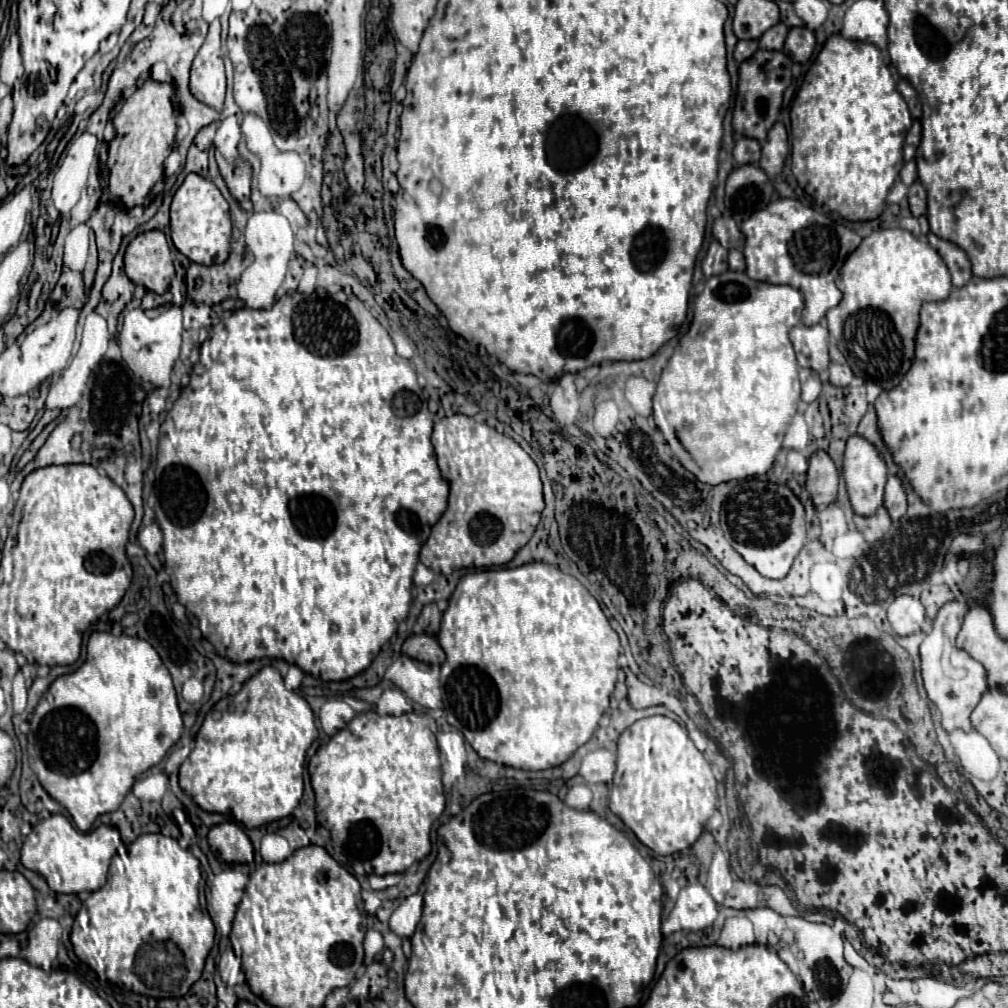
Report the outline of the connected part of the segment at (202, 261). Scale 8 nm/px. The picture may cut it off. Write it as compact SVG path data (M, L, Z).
M189 173L183 185L173 195L170 205L170 233L173 245L191 261L199 265L217 265L229 257L232 222L229 205L219 189L205 177Z

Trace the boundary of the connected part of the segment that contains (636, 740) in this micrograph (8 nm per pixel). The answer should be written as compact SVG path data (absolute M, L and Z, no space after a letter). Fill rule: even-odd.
M663 715L639 719L621 733L612 785L610 810L657 855L691 847L717 807L717 781L709 761L687 737L687 731Z

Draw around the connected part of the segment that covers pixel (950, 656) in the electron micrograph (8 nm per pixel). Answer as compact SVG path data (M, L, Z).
M951 601L945 607L941 607L933 621L931 631L921 643L921 677L929 699L935 703L935 707L941 713L941 723L945 731L953 731L953 729L971 731L973 727L969 715L979 703L981 695L987 691L983 665L979 665L965 651L959 651L955 647L955 637L961 631L965 611L967 609L961 601Z

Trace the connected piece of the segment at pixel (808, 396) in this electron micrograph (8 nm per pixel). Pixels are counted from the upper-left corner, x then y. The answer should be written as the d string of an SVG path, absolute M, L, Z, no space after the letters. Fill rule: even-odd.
M799 369L799 379L801 379L801 399L805 403L815 401L821 393L819 375L813 369Z

